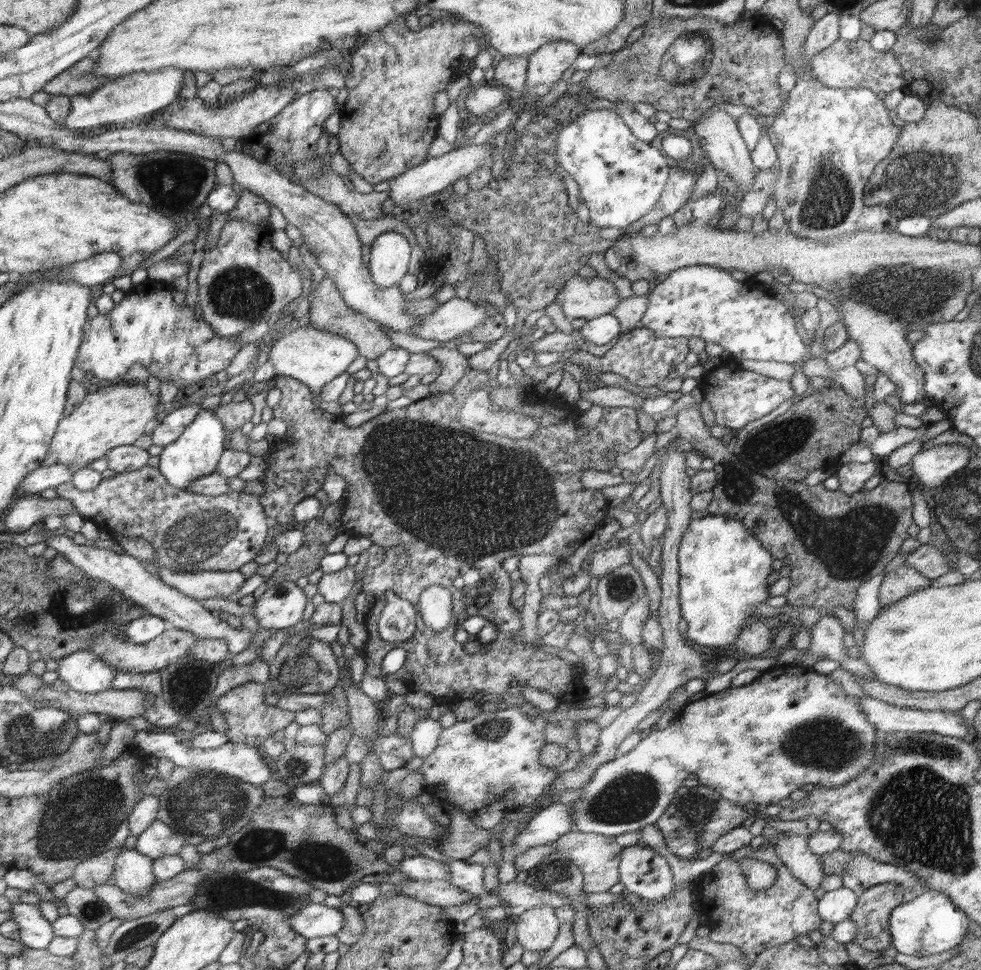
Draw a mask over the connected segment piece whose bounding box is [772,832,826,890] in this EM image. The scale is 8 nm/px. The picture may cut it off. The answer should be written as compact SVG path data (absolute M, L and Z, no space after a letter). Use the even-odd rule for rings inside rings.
M784 833L787 833L788 837L778 837L776 843L772 844L778 856L790 872L808 888L820 888L826 875L820 857L808 848L808 839L804 835Z

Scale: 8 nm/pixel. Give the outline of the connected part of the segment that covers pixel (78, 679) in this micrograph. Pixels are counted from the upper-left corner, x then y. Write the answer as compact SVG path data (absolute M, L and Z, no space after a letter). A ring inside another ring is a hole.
M78 650L57 661L58 676L70 688L83 693L97 693L111 688L115 668L94 652Z

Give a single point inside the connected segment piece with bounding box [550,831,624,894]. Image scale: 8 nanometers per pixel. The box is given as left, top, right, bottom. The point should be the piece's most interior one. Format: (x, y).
(598, 856)

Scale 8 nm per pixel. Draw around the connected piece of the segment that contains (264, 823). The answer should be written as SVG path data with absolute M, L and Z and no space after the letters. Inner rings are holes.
M292 794L279 796L279 797L266 797L262 804L259 804L252 813L250 822L241 828L238 832L235 832L230 836L230 841L223 847L217 849L215 848L212 852L208 854L203 854L202 857L202 866L206 868L208 872L218 872L218 873L232 873L232 872L244 872L245 870L250 870L256 867L272 867L290 876L295 876L306 881L309 881L313 888L320 888L320 890L324 890L326 894L335 894L341 896L344 894L344 890L350 886L350 884L354 884L354 882L360 883L370 883L370 884L379 884L379 882L389 882L390 884L404 884L411 880L410 876L408 876L405 872L402 872L399 868L390 866L390 863L385 861L385 851L392 844L397 844L397 841L392 843L390 841L385 841L383 843L377 842L376 840L372 840L370 838L364 838L362 836L358 836L356 832L352 832L352 829L342 828L342 826L338 826L336 822L334 822L334 814L332 814L333 807L328 804L300 804Z

